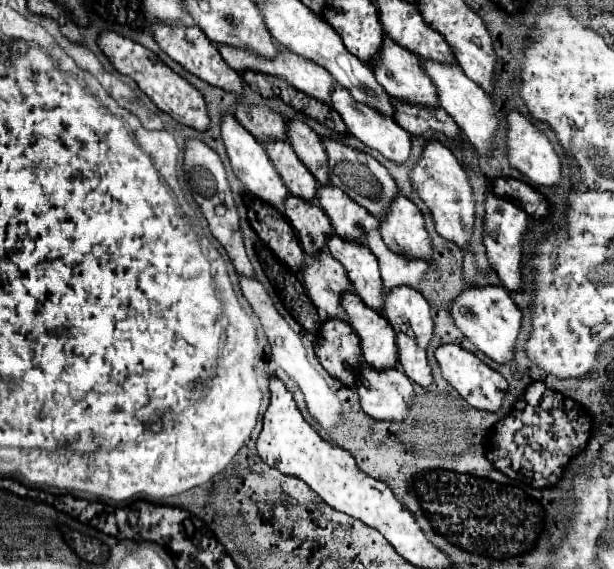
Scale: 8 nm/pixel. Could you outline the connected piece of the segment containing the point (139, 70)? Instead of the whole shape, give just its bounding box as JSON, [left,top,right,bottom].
[97,32,209,130]

